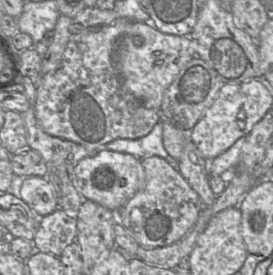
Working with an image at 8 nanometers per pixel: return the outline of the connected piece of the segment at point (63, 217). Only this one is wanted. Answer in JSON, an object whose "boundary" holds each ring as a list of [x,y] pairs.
{"boundary":[[[59,207],[51,214],[40,217],[32,240],[35,251],[59,257],[65,248],[75,241],[76,225],[76,218]]]}

